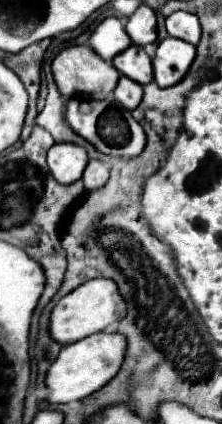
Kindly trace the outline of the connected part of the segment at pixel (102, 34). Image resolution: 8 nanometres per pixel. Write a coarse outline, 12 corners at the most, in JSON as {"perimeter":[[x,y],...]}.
{"perimeter":[[117,17],[103,19],[89,47],[111,61],[131,39]]}

